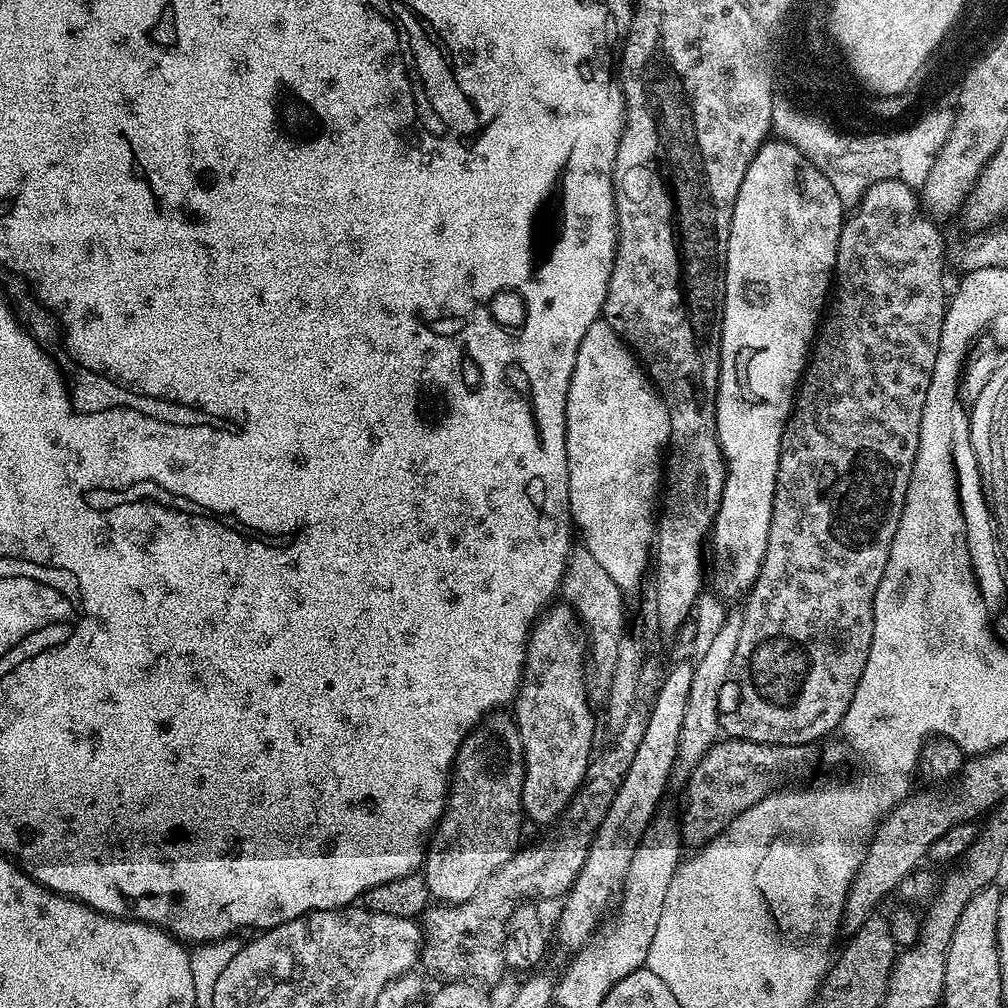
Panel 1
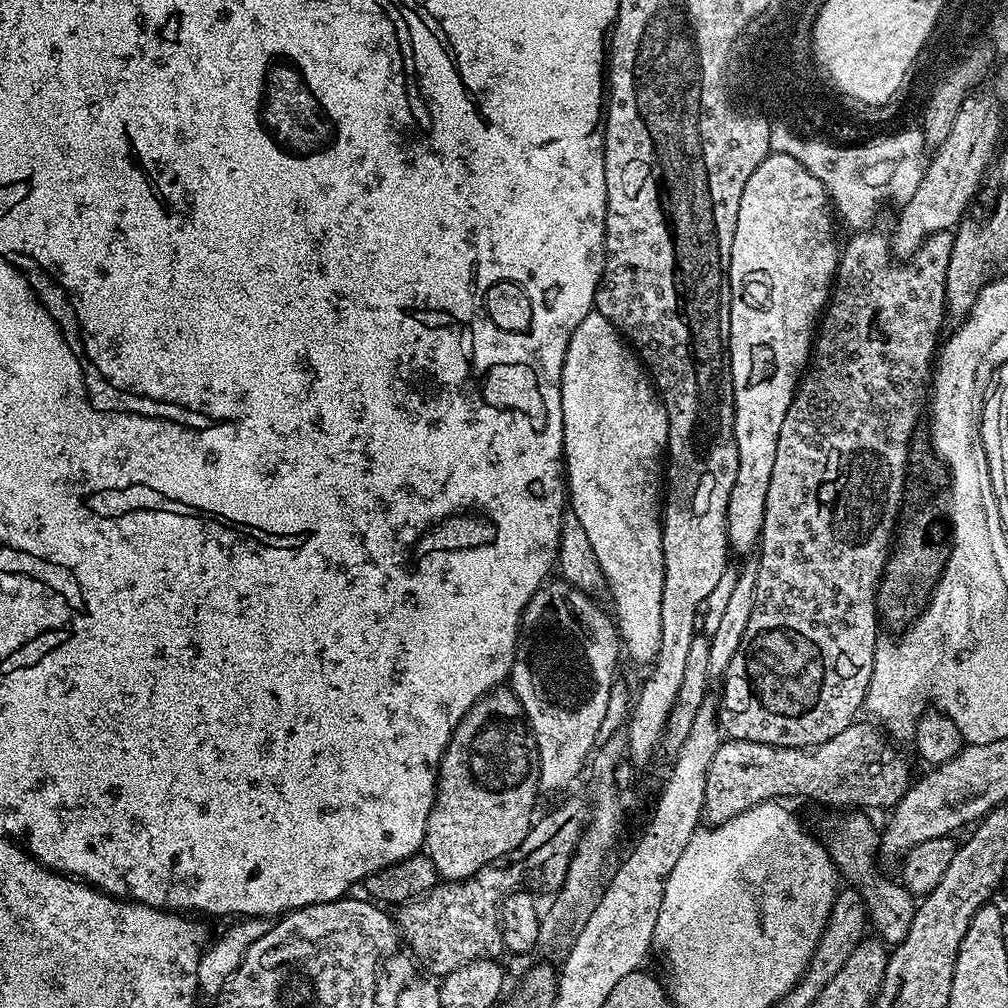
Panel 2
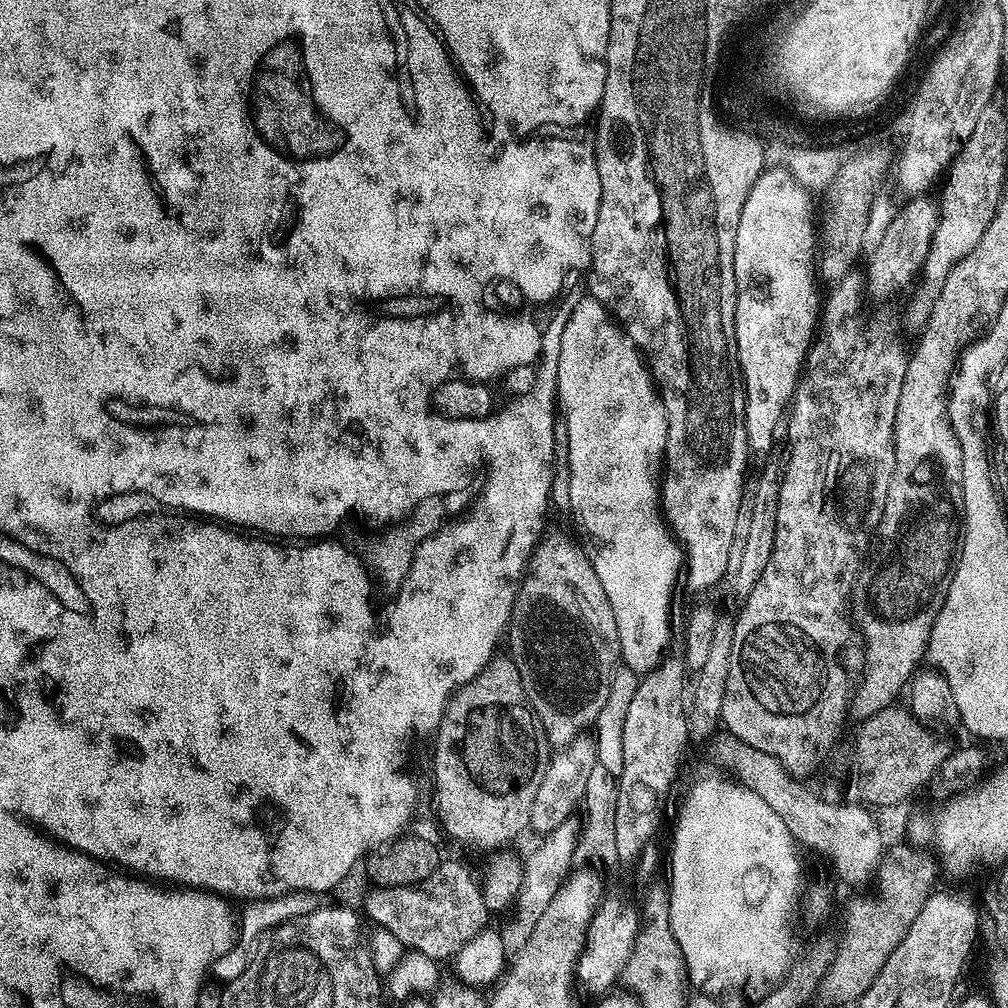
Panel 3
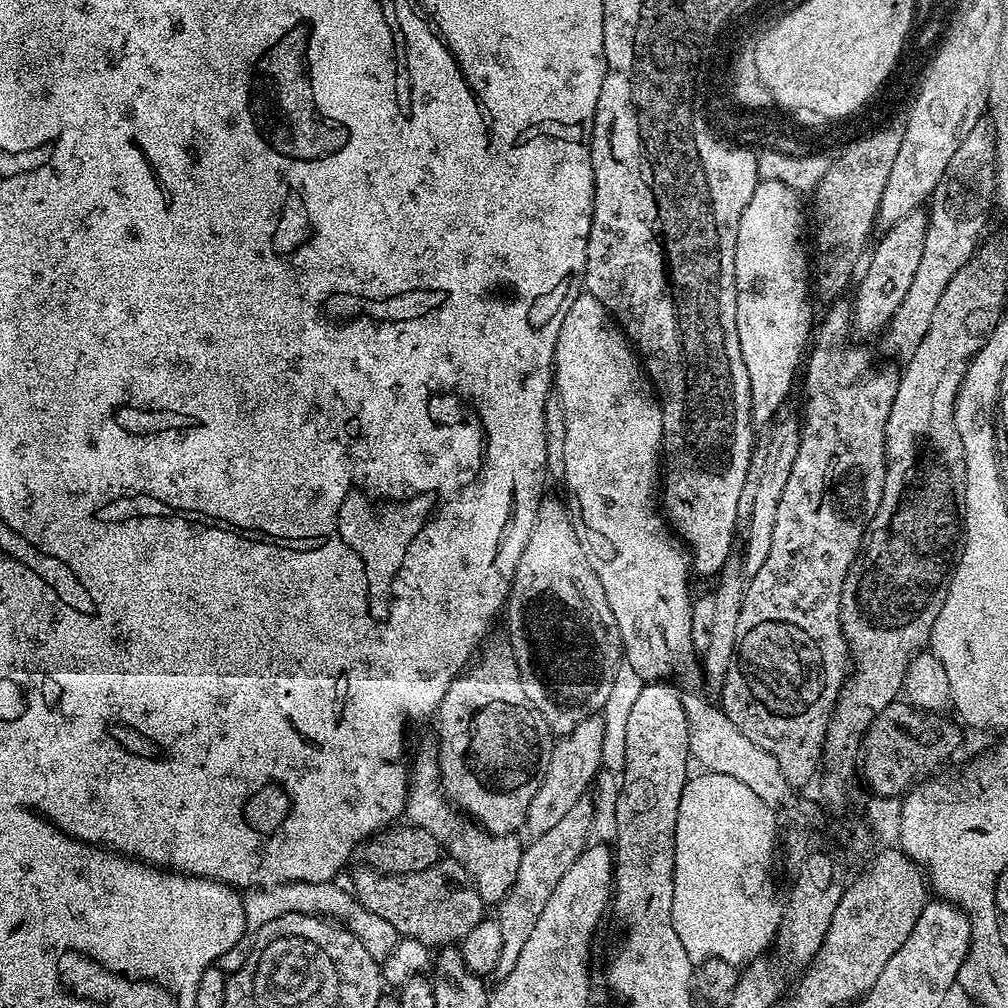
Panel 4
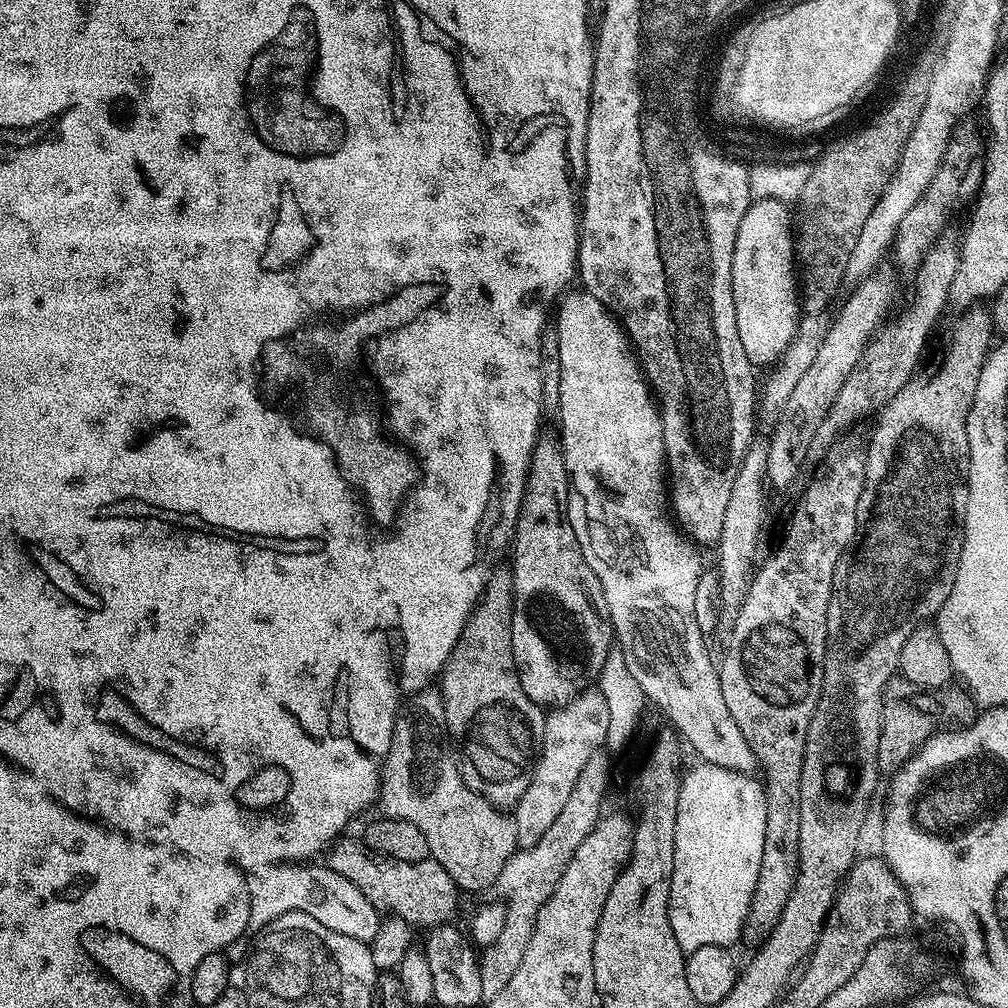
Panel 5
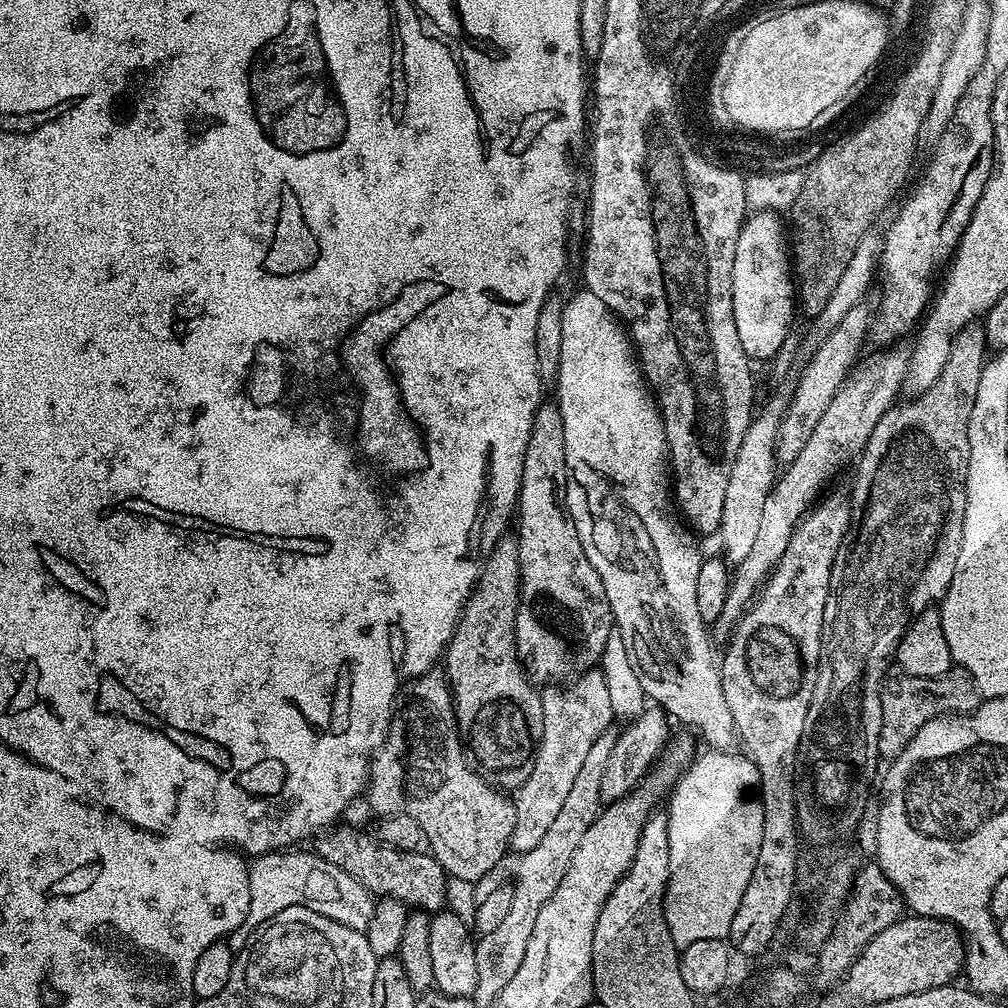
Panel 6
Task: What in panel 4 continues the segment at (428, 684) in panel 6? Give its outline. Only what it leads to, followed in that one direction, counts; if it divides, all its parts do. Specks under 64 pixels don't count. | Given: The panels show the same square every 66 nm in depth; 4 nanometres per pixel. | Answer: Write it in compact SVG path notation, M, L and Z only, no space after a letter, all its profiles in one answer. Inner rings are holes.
M424 736L421 738L420 745L417 746L416 753L414 753L412 756L412 768L410 764L410 771L407 773L407 775L408 775L408 801L406 801L404 804L404 811L406 813L407 819L411 821L411 823L415 824L417 828L425 828L425 830L427 830L428 833L431 834L432 837L435 838L435 840L446 849L447 855L449 852L449 854L452 855L453 858L457 860L457 862L455 861L455 863L459 865L459 867L462 869L462 872L463 872L462 867L464 867L465 873L463 872L463 875L465 877L472 876L472 877L468 877L470 878L472 889L476 891L476 893L478 894L478 898L482 898L482 902L485 904L485 906L499 905L500 901L503 900L505 894L508 893L508 891L510 890L510 886L514 886L514 878L518 878L518 866L522 862L522 854L524 853L525 850L525 845L523 843L520 844L519 839L521 837L516 834L513 834L511 836L493 836L492 833L484 831L484 829L481 828L479 824L473 822L471 819L463 818L461 816L461 813L457 811L455 807L453 807L448 797L444 795L444 789L441 788L440 786L440 754L438 751L437 741L433 739L433 737L432 740L428 736Z

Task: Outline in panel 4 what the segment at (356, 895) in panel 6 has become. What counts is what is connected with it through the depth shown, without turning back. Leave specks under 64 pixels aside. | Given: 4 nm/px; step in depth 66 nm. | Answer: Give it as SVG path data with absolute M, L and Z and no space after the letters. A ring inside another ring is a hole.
M294 882L293 884L275 884L272 888L254 888L244 896L244 913L249 929L259 930L266 922L274 922L274 918L282 918L286 914L301 912L307 916L322 916L325 918L340 918L345 916L346 927L352 931L370 950L370 954L377 958L383 958L394 950L398 934L386 918L378 918L378 914L370 914L360 901L347 887L339 888L339 883L329 882L319 884L318 882Z

